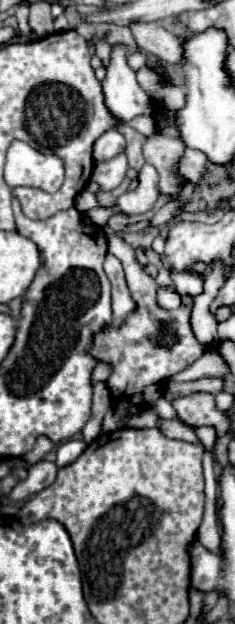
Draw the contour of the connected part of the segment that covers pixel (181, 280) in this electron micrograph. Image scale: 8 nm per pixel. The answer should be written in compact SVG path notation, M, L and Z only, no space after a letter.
M171 270L170 276L180 295L196 297L203 291L203 281L197 277L191 276L191 278L188 278L187 274L176 270Z

